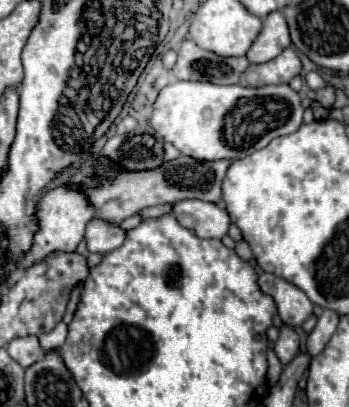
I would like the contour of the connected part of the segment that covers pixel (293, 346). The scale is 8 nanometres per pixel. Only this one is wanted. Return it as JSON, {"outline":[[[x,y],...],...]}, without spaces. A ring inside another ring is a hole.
{"outline":[[[283,324],[279,328],[279,338],[277,338],[273,350],[279,356],[281,364],[287,366],[297,356],[297,352],[299,352],[299,336],[297,336],[297,332],[293,332],[291,326]]]}

